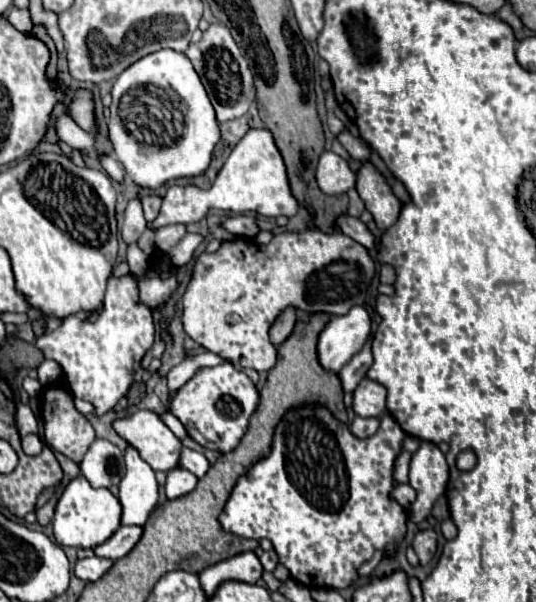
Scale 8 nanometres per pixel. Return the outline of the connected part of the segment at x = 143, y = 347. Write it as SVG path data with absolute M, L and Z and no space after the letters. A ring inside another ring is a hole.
M128 273L124 277L110 277L104 297L104 311L98 321L84 321L84 313L62 321L52 333L36 339L36 347L46 359L54 359L62 371L74 397L82 397L102 415L124 397L132 385L136 369L154 343L154 321L146 305L138 305L136 279Z

